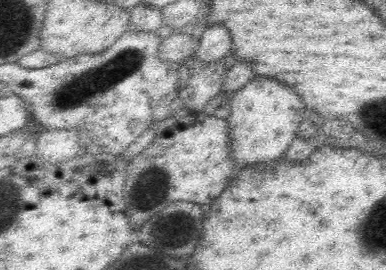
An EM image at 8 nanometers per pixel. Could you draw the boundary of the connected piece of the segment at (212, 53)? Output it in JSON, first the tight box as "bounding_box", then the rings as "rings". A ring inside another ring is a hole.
{"bounding_box":[194,24,232,63],"rings":[[[216,24],[216,26],[210,26],[208,30],[197,30],[199,48],[194,52],[194,59],[203,63],[227,59],[224,56],[226,56],[226,52],[232,46],[232,36],[226,30],[226,26]]]}

